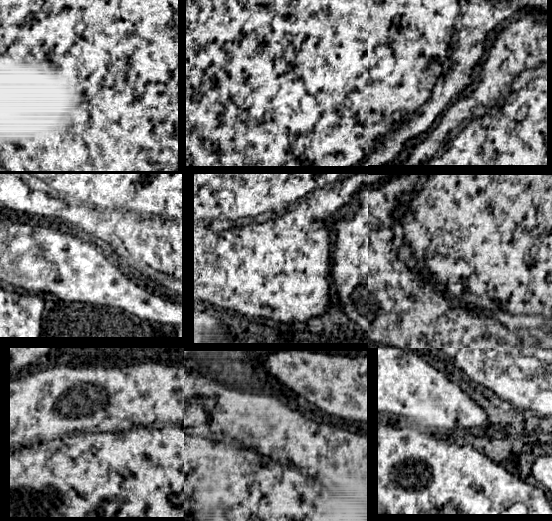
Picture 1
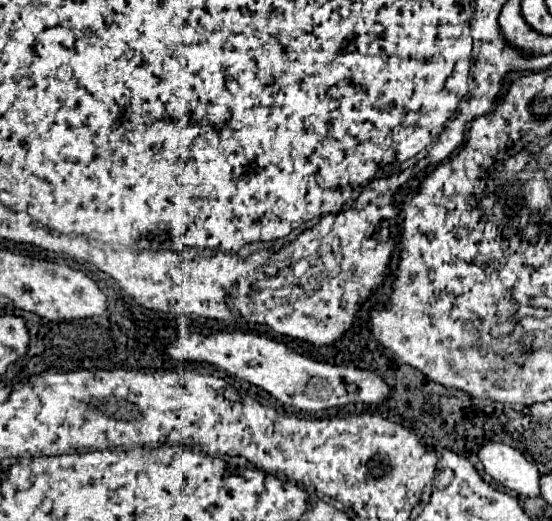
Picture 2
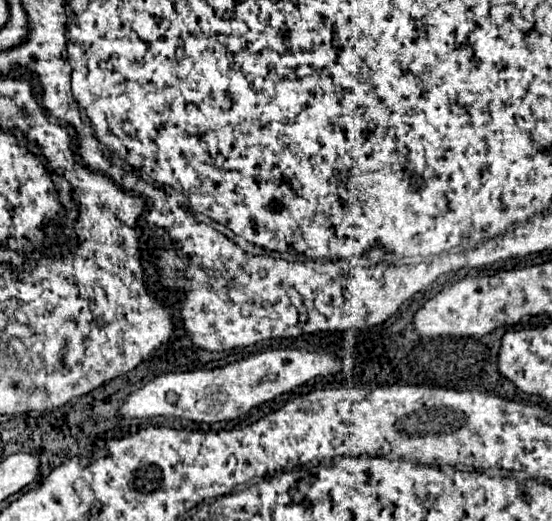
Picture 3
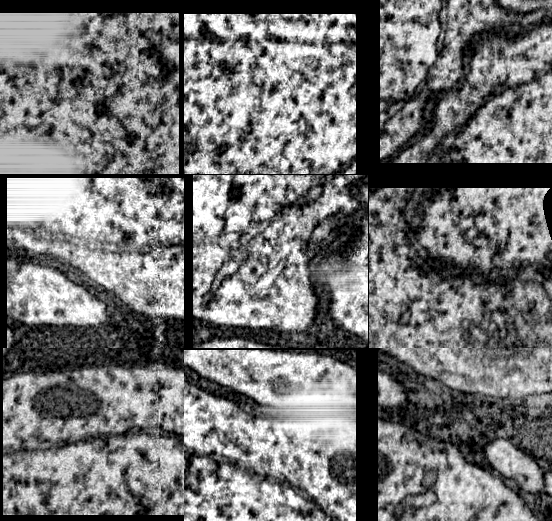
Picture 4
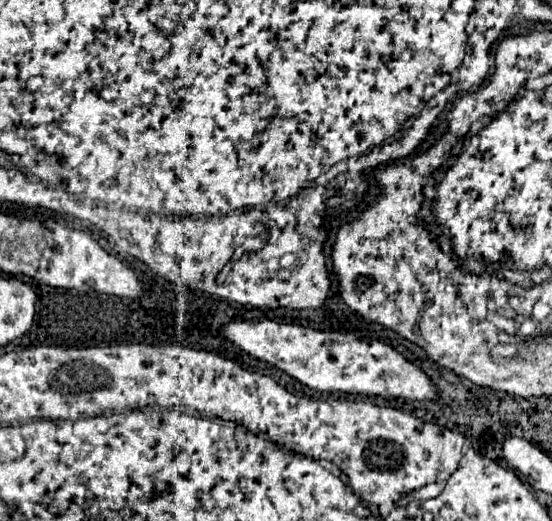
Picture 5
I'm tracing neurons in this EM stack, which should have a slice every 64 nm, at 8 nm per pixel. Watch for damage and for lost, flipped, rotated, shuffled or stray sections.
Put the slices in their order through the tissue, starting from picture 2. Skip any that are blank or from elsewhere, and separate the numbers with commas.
2, 3, 4, 5, 1

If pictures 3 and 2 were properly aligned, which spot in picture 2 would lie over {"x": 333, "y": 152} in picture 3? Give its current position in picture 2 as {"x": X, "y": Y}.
{"x": 202, "y": 137}

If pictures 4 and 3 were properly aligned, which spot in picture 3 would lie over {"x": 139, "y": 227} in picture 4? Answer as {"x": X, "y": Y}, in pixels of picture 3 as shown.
{"x": 368, "y": 237}

